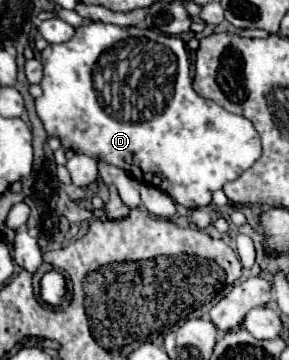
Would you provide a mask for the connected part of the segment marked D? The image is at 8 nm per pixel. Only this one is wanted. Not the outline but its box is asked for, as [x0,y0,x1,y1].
[36,21,262,207]

